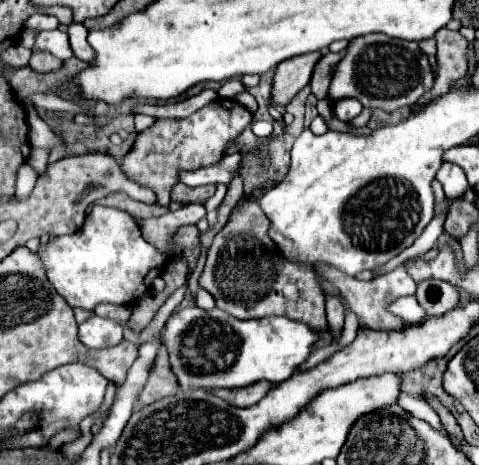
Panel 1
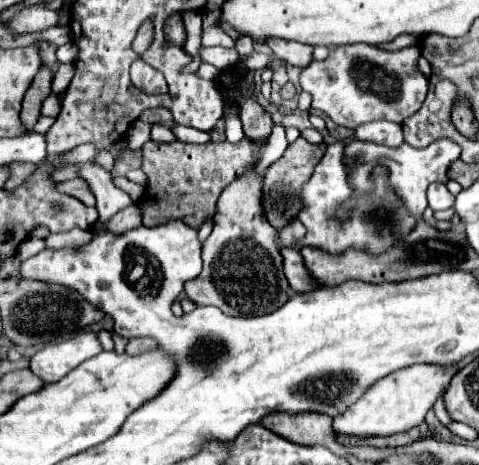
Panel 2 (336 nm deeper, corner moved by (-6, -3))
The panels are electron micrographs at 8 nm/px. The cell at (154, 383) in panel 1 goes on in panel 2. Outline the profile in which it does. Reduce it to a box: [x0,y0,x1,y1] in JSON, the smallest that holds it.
[126,338,156,356]

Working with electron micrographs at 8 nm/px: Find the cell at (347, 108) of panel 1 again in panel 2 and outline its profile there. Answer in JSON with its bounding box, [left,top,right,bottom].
[354,120,404,148]

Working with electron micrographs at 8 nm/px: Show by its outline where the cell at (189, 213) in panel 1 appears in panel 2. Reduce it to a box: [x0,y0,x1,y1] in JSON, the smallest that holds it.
[110,202,142,232]

